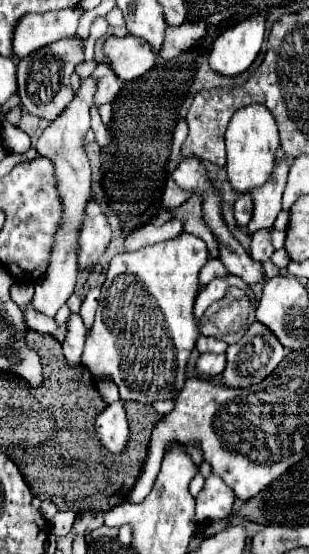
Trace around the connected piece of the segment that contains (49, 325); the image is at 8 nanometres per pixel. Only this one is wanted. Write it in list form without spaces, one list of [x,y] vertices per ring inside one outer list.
[[[33,305],[25,307],[25,319],[27,319],[29,329],[45,333],[45,335],[51,335],[51,337],[55,337],[55,341],[63,343],[65,333],[67,333],[67,323],[57,325],[53,317],[45,317],[45,315],[39,315],[37,311],[33,311]]]

